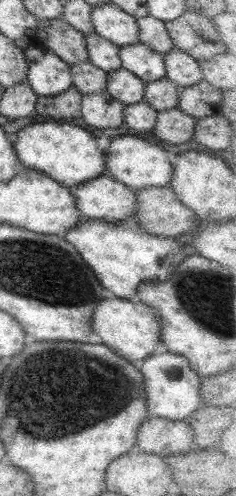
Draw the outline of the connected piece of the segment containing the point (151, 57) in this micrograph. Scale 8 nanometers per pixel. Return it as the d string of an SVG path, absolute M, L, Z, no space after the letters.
M137 42L118 49L121 68L133 73L145 84L165 77L162 54L147 49Z

